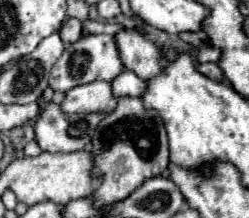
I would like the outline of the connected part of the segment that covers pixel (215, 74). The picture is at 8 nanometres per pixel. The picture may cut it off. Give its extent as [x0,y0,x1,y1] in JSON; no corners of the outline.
[198,62,222,82]

